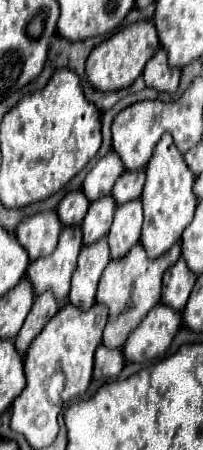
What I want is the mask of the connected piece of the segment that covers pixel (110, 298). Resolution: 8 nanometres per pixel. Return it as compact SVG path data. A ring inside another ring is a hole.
M136 244L128 252L128 256L120 258L120 260L110 260L110 264L106 266L106 270L100 278L98 294L96 294L96 302L108 306L108 310L110 310L110 318L108 318L106 328L104 328L104 340L102 340L104 346L120 348L124 344L124 340L128 338L128 334L132 332L132 328L136 328L136 324L140 324L144 314L160 302L162 274L178 258L180 258L180 244L174 244L166 254L162 254L156 260L150 260L146 256L142 244Z

